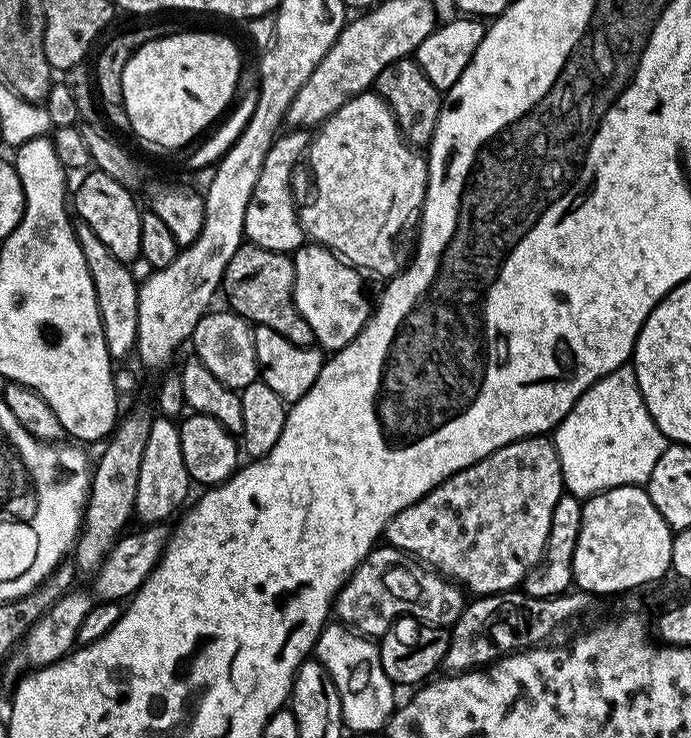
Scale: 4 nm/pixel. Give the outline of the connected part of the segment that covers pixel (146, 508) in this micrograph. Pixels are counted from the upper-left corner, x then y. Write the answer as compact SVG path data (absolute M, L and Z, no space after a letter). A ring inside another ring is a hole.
M172 418L153 419L150 438L146 438L146 454L142 454L142 474L138 474L138 498L135 519L141 525L164 524L177 515L176 507L188 496L188 471L182 462L180 426ZM173 515L173 516L172 516ZM172 516L172 517L171 517Z

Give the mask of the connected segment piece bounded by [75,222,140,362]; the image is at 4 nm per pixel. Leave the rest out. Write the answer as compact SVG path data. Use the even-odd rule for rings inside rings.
M80 222L75 225L78 246L82 246L82 258L86 258L86 266L90 270L90 278L94 282L94 294L100 311L102 330L106 338L106 350L113 361L120 362L123 356L133 355L136 347L136 335L138 334L138 298L139 283L132 276L131 267L125 261L114 258L110 250L86 226Z

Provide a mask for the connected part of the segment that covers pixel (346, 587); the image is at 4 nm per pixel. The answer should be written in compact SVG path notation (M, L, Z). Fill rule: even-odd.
M377 546L340 587L334 601L334 616L361 636L379 638L403 616L412 616L425 624L451 626L464 612L465 603L466 592L459 584L433 572L399 548Z

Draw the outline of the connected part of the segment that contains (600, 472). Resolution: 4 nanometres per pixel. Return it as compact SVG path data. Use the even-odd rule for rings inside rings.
M626 363L589 386L574 402L570 414L554 429L554 443L565 489L587 498L627 484L647 485L658 458L662 458L666 438L650 418L638 390L636 372L631 363Z

